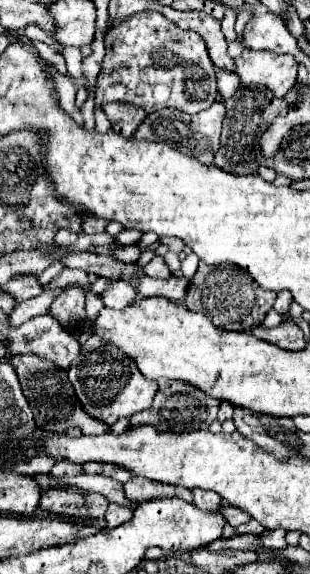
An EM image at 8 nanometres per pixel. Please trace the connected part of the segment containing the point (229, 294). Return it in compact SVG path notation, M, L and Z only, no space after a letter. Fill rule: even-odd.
M200 262L198 272L194 274L194 278L190 280L188 286L188 294L186 294L186 308L192 312L202 312L204 316L210 318L210 322L222 330L234 330L234 332L248 332L252 330L252 326L260 324L264 320L264 316L268 314L268 310L274 306L276 300L276 292L266 292L260 286L256 286L256 282L252 280L252 276L244 270L238 270L232 264L220 264L220 266L208 266L204 262Z

